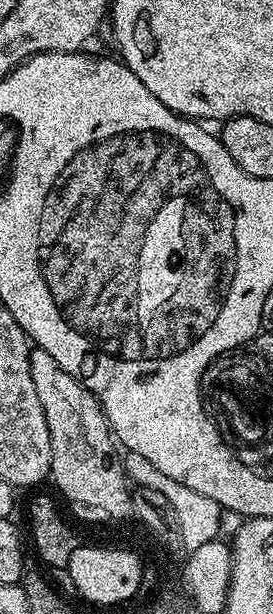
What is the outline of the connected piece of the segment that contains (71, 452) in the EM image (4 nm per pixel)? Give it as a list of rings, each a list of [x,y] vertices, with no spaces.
[[[32,348],[30,374],[34,378],[38,402],[42,402],[42,414],[46,414],[46,426],[50,426],[50,480],[64,495],[63,503],[72,507],[78,519],[89,520],[92,524],[126,519],[132,512],[132,492],[124,477],[124,464],[116,453],[117,441],[96,393],[83,388],[41,348]]]

